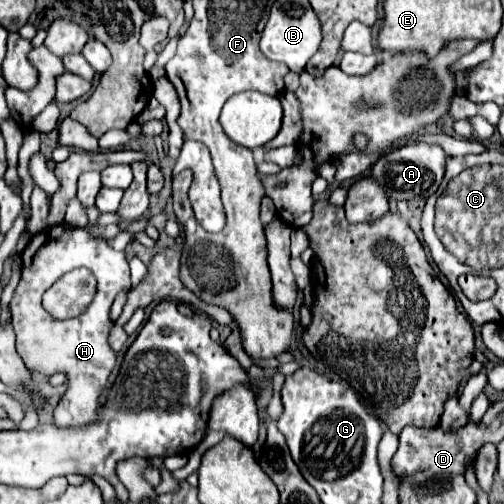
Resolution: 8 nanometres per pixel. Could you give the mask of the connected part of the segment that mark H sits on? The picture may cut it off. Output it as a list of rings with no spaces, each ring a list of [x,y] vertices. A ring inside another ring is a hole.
[[[66,225],[48,227],[34,235],[22,253],[22,279],[12,297],[12,325],[16,331],[16,349],[22,361],[32,371],[52,375],[56,371],[68,373],[68,391],[62,395],[54,410],[54,423],[62,429],[84,427],[98,421],[98,409],[102,389],[108,383],[112,369],[116,367],[116,353],[108,343],[108,333],[114,327],[110,319],[110,307],[120,289],[130,287],[130,269],[124,251],[112,249],[106,241],[94,239],[86,229],[72,229]],[[82,265],[96,277],[96,297],[90,307],[74,317],[58,321],[42,307],[42,295],[67,271]]]

